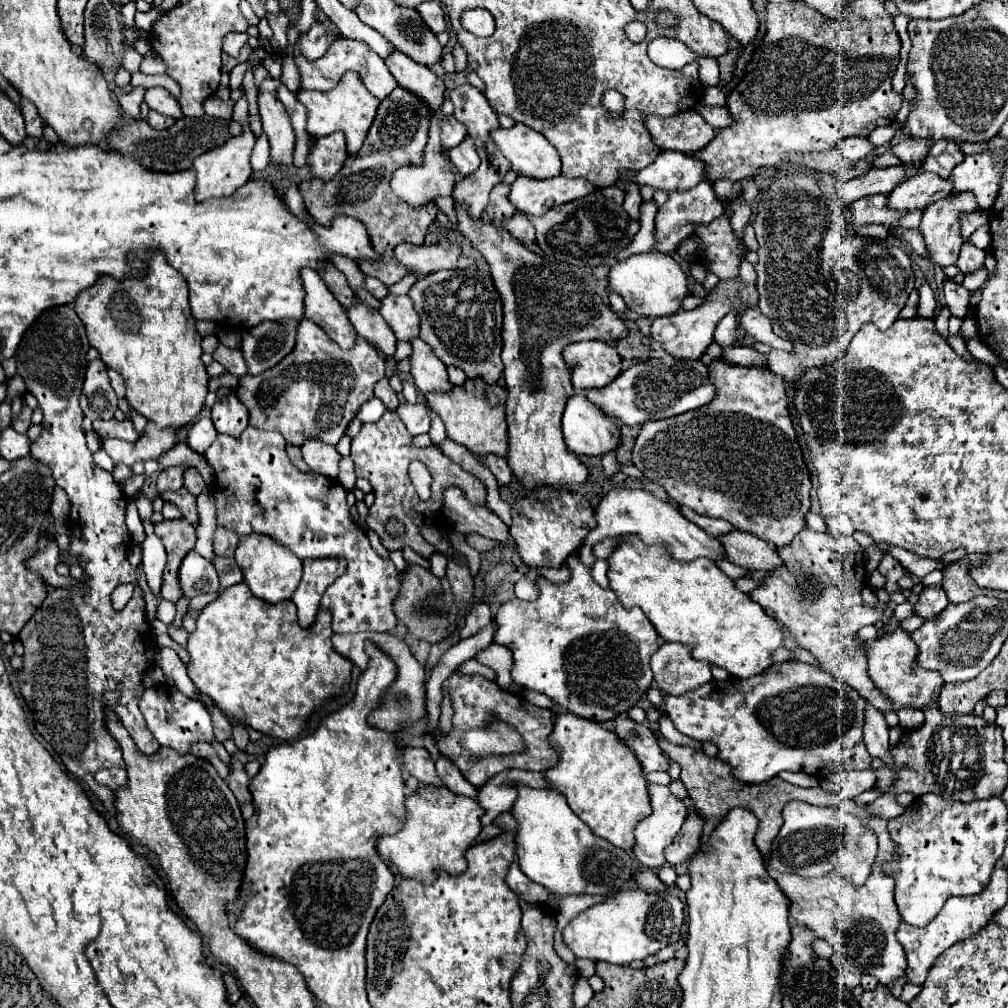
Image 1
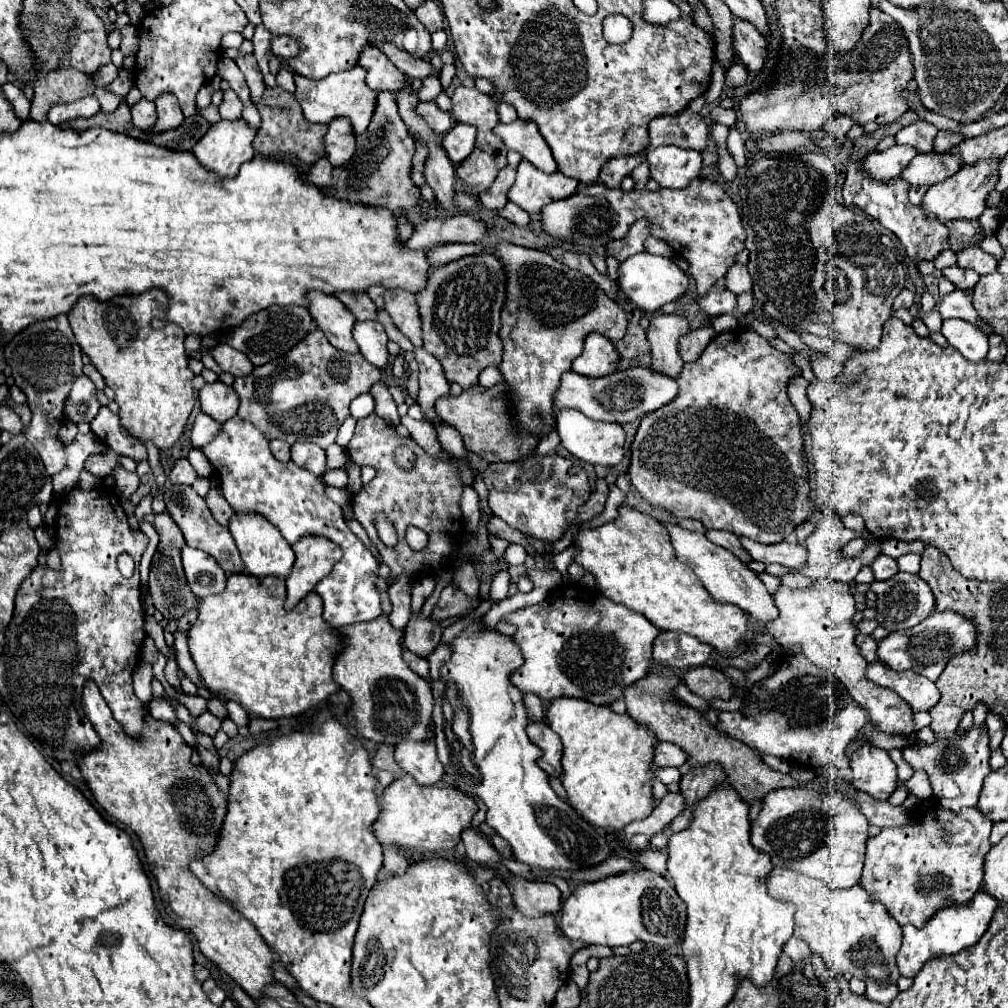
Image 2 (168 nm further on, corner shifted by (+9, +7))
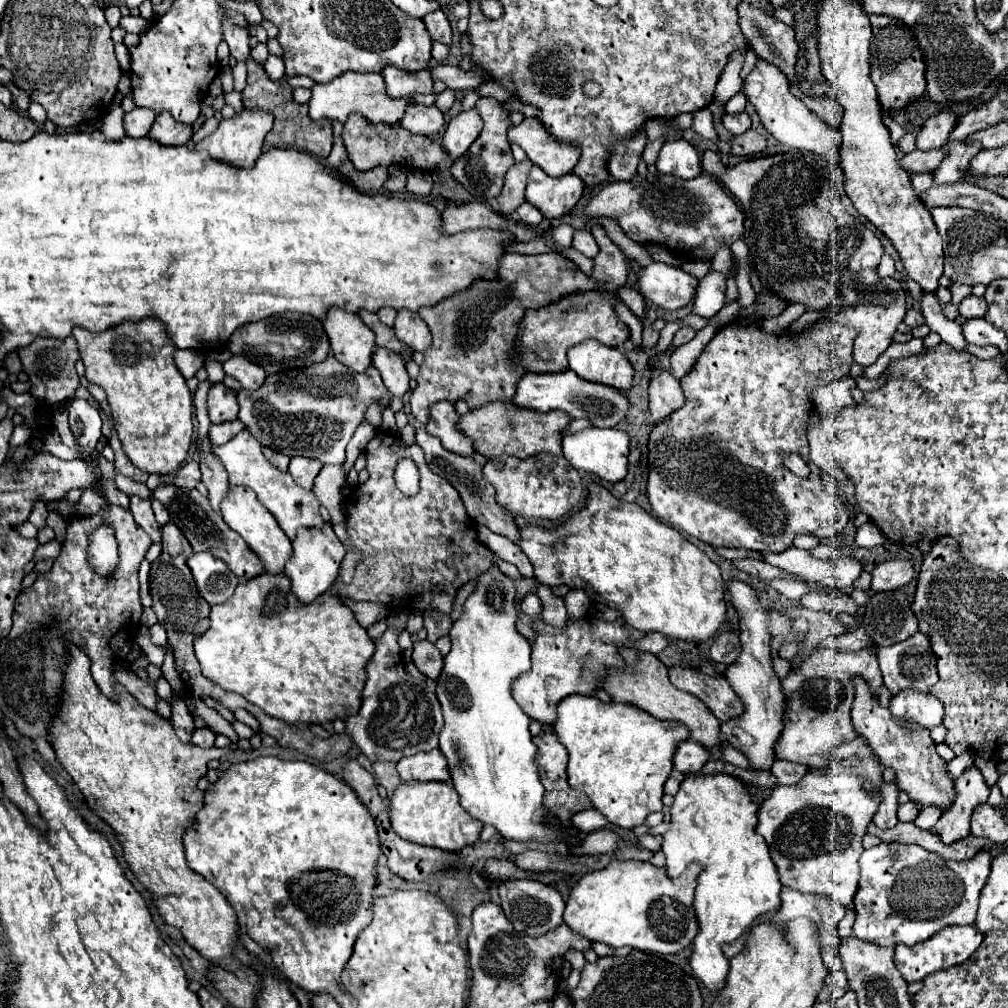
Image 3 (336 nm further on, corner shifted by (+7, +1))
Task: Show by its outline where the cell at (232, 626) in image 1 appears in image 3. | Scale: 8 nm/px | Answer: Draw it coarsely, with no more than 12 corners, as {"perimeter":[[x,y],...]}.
{"perimeter":[[264,572],[212,606],[202,674],[286,724],[356,714],[374,642]]}

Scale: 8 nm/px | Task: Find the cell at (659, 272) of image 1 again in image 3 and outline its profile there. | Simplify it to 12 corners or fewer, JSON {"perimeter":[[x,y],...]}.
{"perimeter":[[654,262],[640,270],[642,294],[664,310],[692,302],[698,280]]}

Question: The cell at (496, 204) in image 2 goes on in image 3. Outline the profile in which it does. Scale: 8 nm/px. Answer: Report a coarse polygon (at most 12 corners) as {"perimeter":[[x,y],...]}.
{"perimeter":[[526,158],[514,164],[496,198],[502,214],[512,214],[524,202],[528,174]]}

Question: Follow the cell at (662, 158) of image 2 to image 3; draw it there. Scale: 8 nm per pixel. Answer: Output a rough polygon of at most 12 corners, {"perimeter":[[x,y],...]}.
{"perimeter":[[684,138],[664,142],[656,160],[662,174],[696,178],[698,150]]}

